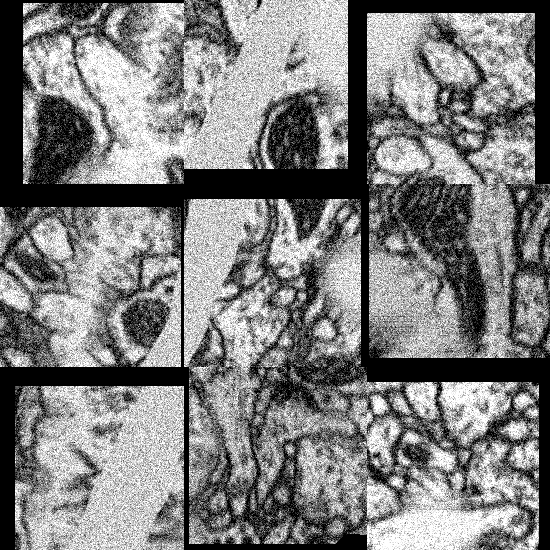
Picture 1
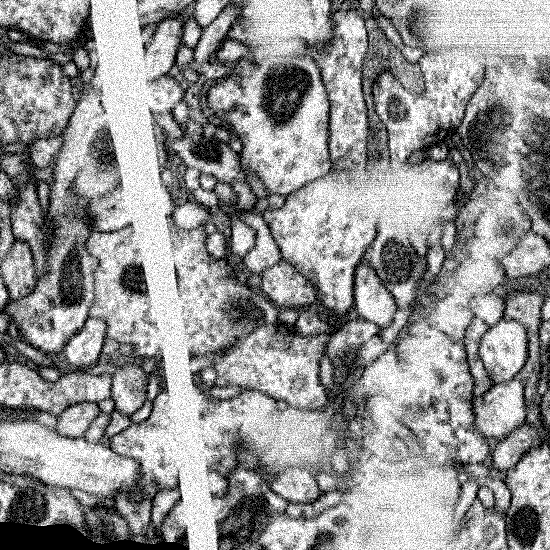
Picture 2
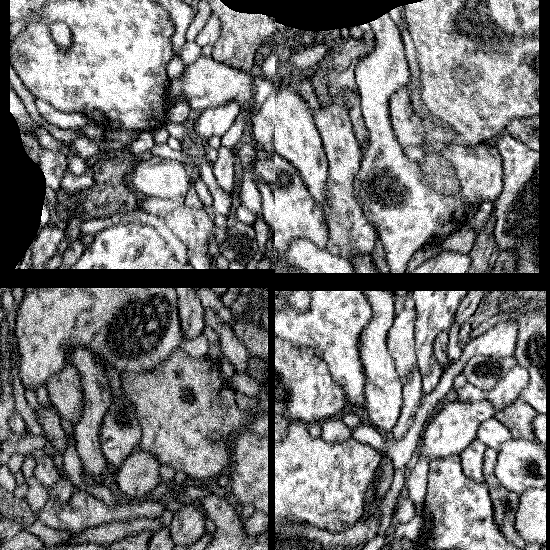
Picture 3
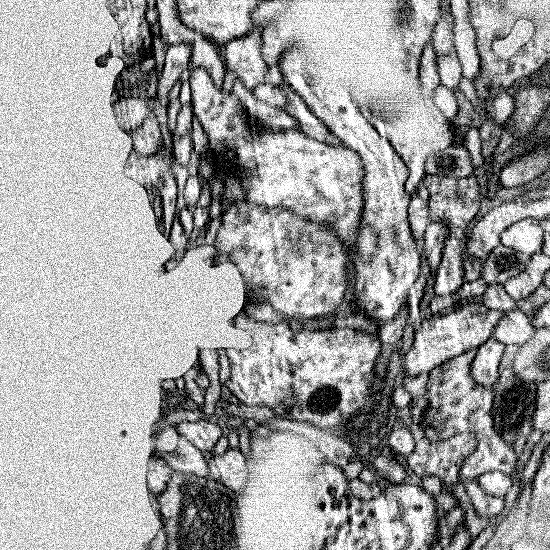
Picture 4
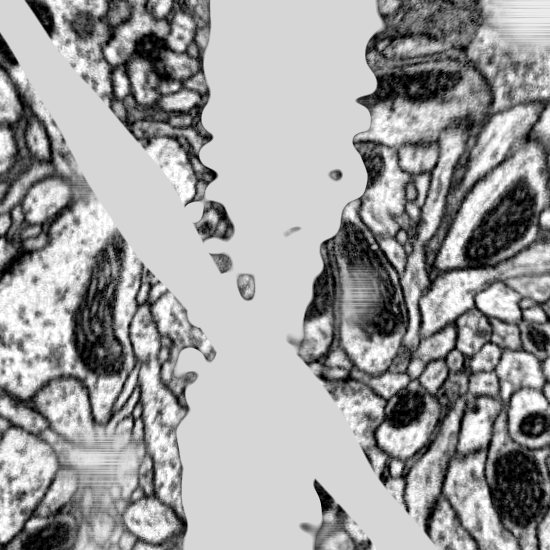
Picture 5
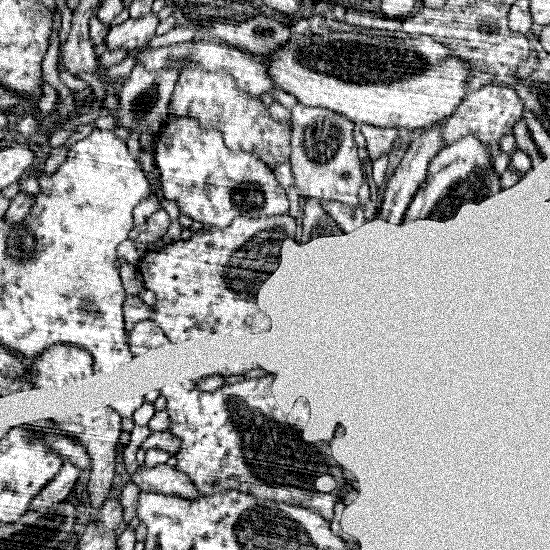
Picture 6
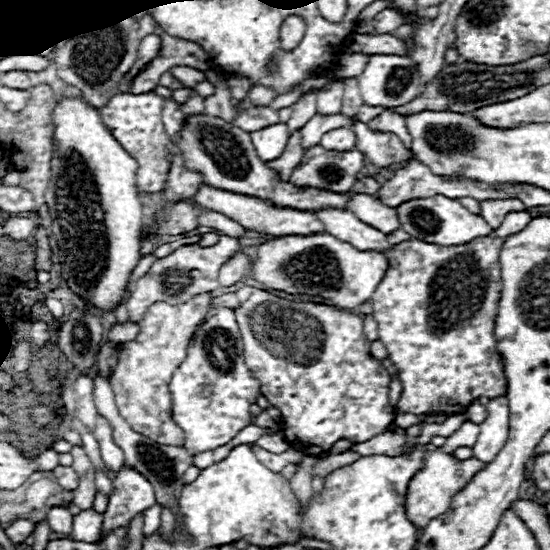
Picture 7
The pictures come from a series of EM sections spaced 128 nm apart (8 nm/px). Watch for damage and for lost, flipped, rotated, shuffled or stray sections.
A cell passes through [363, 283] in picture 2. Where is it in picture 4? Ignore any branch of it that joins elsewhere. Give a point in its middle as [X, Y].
[314, 75]

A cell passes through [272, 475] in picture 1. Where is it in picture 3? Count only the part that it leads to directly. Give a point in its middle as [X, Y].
[303, 479]

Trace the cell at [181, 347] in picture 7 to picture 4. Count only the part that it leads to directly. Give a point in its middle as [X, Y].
[242, 57]

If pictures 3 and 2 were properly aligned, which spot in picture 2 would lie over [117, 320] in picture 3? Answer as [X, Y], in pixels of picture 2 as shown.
[72, 208]

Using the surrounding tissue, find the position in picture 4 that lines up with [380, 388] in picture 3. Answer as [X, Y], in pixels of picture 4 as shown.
[390, 278]

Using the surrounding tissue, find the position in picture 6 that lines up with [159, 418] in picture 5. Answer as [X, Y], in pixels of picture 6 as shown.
[183, 401]

